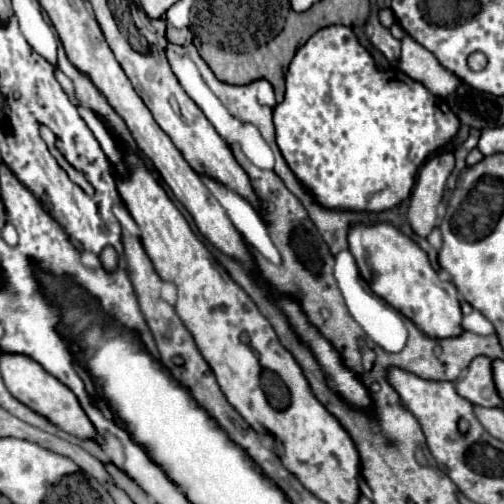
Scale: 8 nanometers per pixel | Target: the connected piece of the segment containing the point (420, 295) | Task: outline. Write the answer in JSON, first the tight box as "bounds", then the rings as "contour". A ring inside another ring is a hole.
{"bounds":[349,224,463,336],"contour":[[[375,224],[369,228],[351,226],[349,250],[357,262],[361,278],[369,284],[369,288],[395,310],[399,310],[403,316],[413,320],[413,324],[425,336],[461,336],[463,314],[457,288],[437,276],[437,272],[429,264],[427,254],[411,238],[407,238],[391,224]]]}

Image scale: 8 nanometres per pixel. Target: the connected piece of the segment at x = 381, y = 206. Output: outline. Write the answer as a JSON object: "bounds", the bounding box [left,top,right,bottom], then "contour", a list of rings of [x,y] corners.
{"bounds":[273,26,459,212],"contour":[[[327,26],[323,30],[319,30],[317,34],[313,34],[309,38],[309,42],[305,46],[301,46],[295,54],[295,58],[291,60],[291,66],[287,70],[285,76],[285,100],[281,104],[275,106],[273,110],[273,122],[275,122],[275,130],[277,130],[277,146],[287,162],[287,166],[291,168],[291,172],[297,176],[297,180],[301,180],[301,186],[305,188],[305,192],[309,192],[319,206],[327,208],[327,210],[353,210],[353,212],[379,212],[379,210],[391,210],[395,206],[399,206],[405,198],[409,198],[411,188],[415,184],[415,174],[417,168],[437,150],[449,146],[459,130],[459,120],[457,116],[451,112],[451,108],[447,106],[447,102],[439,96],[433,96],[423,84],[411,80],[407,74],[403,74],[401,70],[387,70],[381,72],[377,70],[371,54],[357,42],[355,34],[351,28],[347,26]]]}

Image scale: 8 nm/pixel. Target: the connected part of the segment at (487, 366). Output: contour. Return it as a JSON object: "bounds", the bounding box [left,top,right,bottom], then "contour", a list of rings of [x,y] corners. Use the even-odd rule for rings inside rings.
{"bounds":[455,356,503,408],"contour":[[[477,356],[469,368],[467,376],[463,374],[457,382],[455,388],[457,392],[467,398],[471,404],[477,406],[487,406],[487,408],[497,408],[503,404],[495,384],[493,384],[493,366],[491,358],[487,356]]]}

